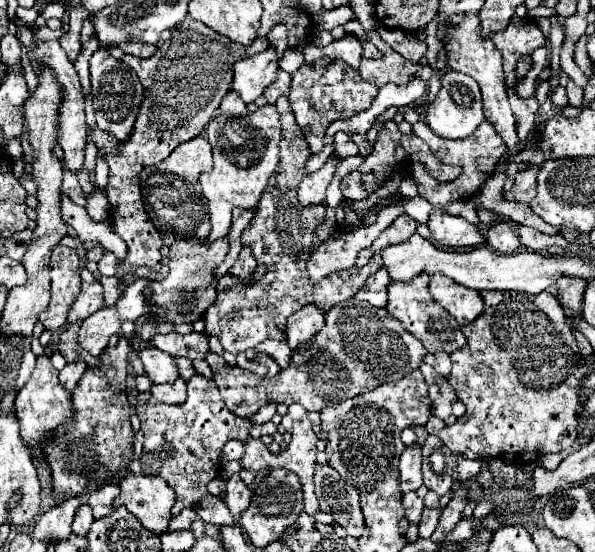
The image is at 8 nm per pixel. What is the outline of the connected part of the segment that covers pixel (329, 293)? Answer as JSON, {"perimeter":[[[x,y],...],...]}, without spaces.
{"perimeter":[[[280,98],[276,102],[276,108],[282,124],[280,162],[274,174],[270,176],[266,190],[262,192],[262,198],[254,210],[254,218],[250,226],[242,232],[242,242],[252,246],[256,262],[260,262],[266,268],[266,272],[262,274],[262,278],[254,280],[248,286],[238,286],[220,292],[216,302],[204,314],[206,334],[216,336],[222,342],[224,350],[232,354],[254,348],[266,338],[286,338],[284,326],[286,326],[286,318],[292,312],[298,312],[304,304],[320,304],[322,310],[330,310],[332,306],[352,298],[354,292],[358,292],[358,288],[366,282],[366,278],[374,274],[378,268],[382,268],[378,254],[374,254],[370,262],[362,268],[332,272],[330,276],[322,278],[320,284],[310,284],[310,280],[306,280],[304,266],[310,256],[314,228],[324,220],[326,210],[324,206],[304,208],[302,204],[298,204],[296,190],[300,180],[308,174],[306,160],[310,158],[310,148],[306,144],[306,136],[302,134],[302,130],[294,120],[288,100]]]}

